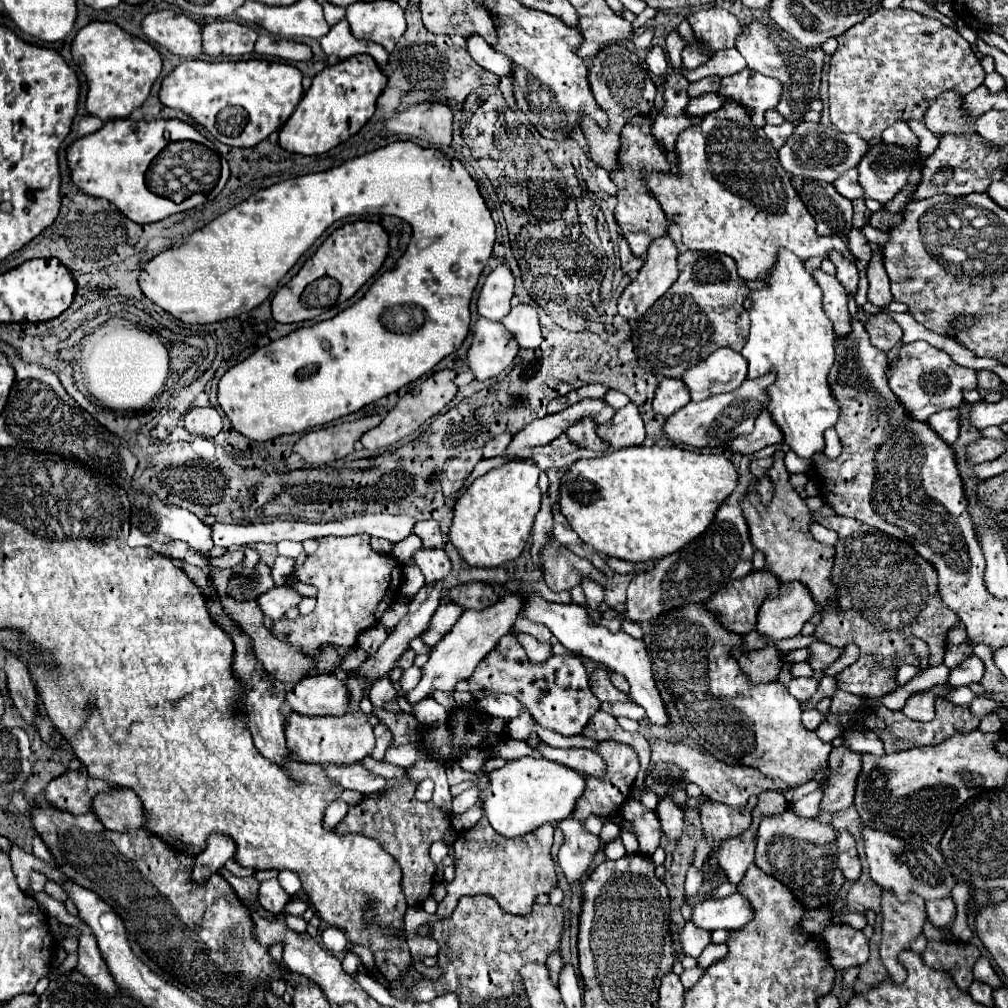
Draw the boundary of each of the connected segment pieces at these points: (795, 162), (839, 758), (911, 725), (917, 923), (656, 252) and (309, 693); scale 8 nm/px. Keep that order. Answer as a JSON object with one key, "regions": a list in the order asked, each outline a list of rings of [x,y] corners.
{"regions":[[[[802,121],[784,147],[780,147],[780,163],[782,167],[792,175],[822,179],[828,183],[834,183],[844,171],[856,167],[862,157],[866,155],[868,143],[858,133],[842,133],[836,127],[824,127],[822,123]]],[[[846,745],[834,747],[830,753],[830,787],[826,787],[820,809],[828,813],[842,811],[854,803],[856,779],[862,771],[864,753],[852,751]]],[[[940,697],[936,699],[936,719],[932,719],[930,723],[916,723],[916,721],[908,719],[902,711],[890,711],[890,709],[876,705],[876,703],[874,703],[872,711],[886,721],[886,729],[878,731],[878,737],[884,741],[886,753],[900,753],[900,751],[906,751],[912,747],[940,745],[942,741],[950,739],[954,733],[970,733],[970,731],[978,729],[978,725],[980,725],[980,719],[976,715],[972,715],[966,705],[954,705],[954,703],[948,703]]],[[[882,891],[882,943],[880,957],[894,983],[906,979],[906,969],[898,963],[898,953],[910,949],[910,943],[922,933],[926,923],[924,901],[914,895],[910,903],[898,903],[892,891]]],[[[664,235],[664,237],[660,237],[660,239],[654,239],[654,243],[652,243],[650,249],[648,249],[646,263],[644,263],[644,267],[640,269],[636,281],[632,281],[632,283],[624,289],[624,293],[620,295],[620,299],[618,299],[618,311],[620,311],[620,315],[622,315],[624,319],[634,321],[634,319],[642,317],[642,315],[654,305],[654,301],[656,301],[658,297],[662,297],[662,295],[670,289],[670,285],[672,285],[674,279],[678,277],[676,257],[678,257],[678,249],[676,249],[674,241],[672,241],[668,235]]],[[[316,673],[288,687],[286,701],[302,715],[344,715],[350,707],[350,691],[336,673]]]]}

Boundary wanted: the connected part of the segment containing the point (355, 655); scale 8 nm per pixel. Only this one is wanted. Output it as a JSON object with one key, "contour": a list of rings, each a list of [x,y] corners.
{"contour":[[[352,649],[352,651],[348,653],[348,657],[340,663],[340,669],[352,671],[352,669],[360,667],[364,661],[366,661],[366,653],[358,653],[358,649]]]}

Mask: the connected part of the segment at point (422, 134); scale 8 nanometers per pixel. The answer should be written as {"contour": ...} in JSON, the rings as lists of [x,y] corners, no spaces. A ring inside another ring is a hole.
{"contour":[[[416,103],[404,113],[386,121],[386,129],[396,135],[410,135],[432,145],[450,145],[452,111],[442,103]]]}

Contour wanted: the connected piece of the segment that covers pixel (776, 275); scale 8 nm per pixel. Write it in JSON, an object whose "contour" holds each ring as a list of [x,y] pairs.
{"contour":[[[780,251],[778,261],[766,281],[764,289],[752,289],[748,299],[752,299],[750,309],[750,337],[742,349],[742,355],[748,361],[748,379],[762,377],[770,371],[776,373],[776,381],[766,389],[768,395],[768,413],[772,421],[780,427],[786,443],[798,457],[808,459],[824,451],[824,431],[834,427],[838,421],[838,403],[828,383],[828,373],[834,363],[834,331],[832,323],[822,309],[822,291],[814,277],[804,269],[804,263],[794,257],[790,251]]]}

